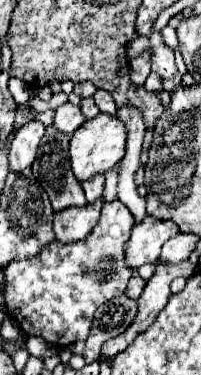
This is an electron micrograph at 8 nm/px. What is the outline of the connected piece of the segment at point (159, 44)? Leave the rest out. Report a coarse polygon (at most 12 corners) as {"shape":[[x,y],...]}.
{"shape":[[160,33],[150,35],[152,71],[160,79],[176,75],[174,51]]}

